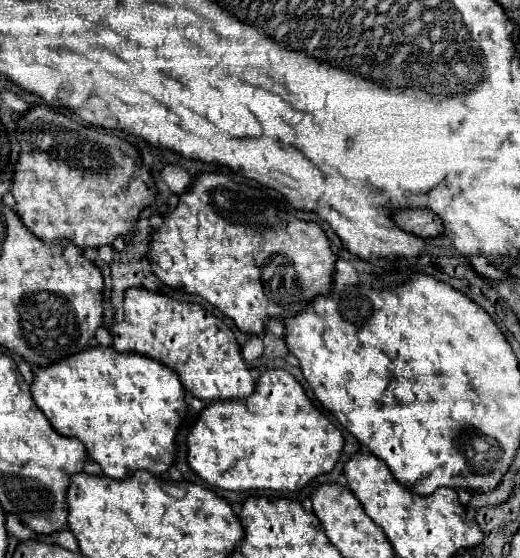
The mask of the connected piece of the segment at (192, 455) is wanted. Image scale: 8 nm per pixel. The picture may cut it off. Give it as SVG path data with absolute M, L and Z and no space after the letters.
M266 369L256 383L256 393L244 401L210 403L188 433L188 463L208 485L226 491L300 491L318 475L330 473L344 447L342 433L308 399L302 385L284 369Z

